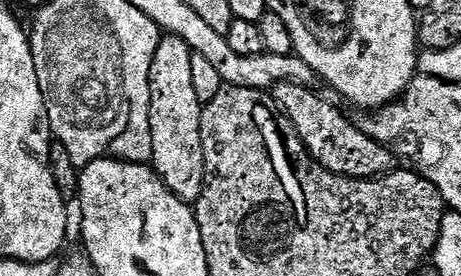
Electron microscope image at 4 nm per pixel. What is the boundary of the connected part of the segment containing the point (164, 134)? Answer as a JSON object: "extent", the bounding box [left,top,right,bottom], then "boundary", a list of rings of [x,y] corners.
{"extent":[150,35,204,204],"boundary":[[[169,35],[163,36],[162,42],[156,47],[156,55],[152,59],[152,71],[150,72],[150,130],[152,131],[152,168],[155,173],[157,173],[159,179],[166,184],[168,189],[172,191],[173,194],[181,199],[181,201],[186,204],[195,204],[200,195],[202,194],[202,189],[204,187],[204,143],[200,139],[200,123],[202,122],[202,111],[204,105],[198,101],[195,92],[195,84],[192,83],[192,57],[193,52],[184,43],[184,39],[179,37],[171,37]]]}

